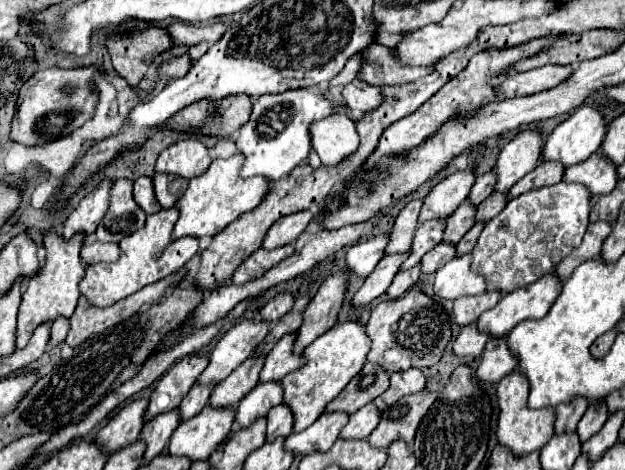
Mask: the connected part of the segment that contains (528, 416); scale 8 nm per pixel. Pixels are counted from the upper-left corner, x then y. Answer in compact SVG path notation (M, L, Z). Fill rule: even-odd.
M513 370L509 372L497 386L497 396L499 396L499 422L497 422L497 440L499 444L507 446L513 454L529 454L533 450L541 450L547 440L555 434L553 424L555 424L555 408L539 408L531 410L527 408L527 376L523 372Z

